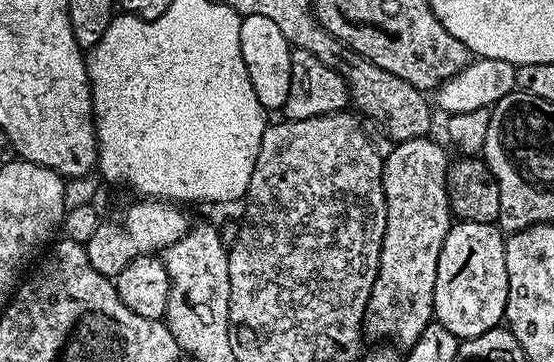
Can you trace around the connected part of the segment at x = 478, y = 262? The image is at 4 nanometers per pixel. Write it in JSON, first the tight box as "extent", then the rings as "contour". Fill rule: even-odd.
{"extent":[434,221,508,339],"contour":[[[471,221],[451,224],[436,263],[434,321],[448,327],[459,339],[484,335],[484,331],[503,324],[507,303],[508,267],[502,230],[497,224]]]}

